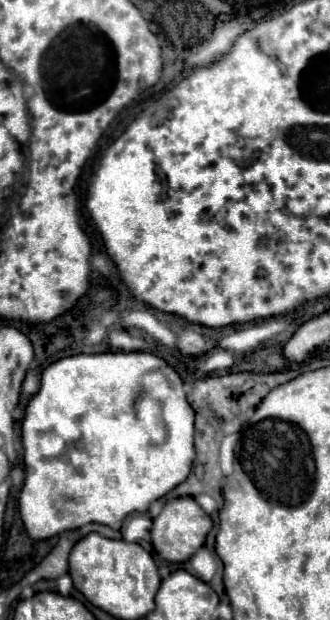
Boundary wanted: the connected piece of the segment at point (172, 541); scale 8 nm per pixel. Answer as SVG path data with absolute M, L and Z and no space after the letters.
M180 497L166 503L162 513L154 519L152 545L162 559L172 563L182 563L188 561L196 553L196 549L204 545L204 539L210 529L212 529L212 519L202 511L202 507L192 497Z

